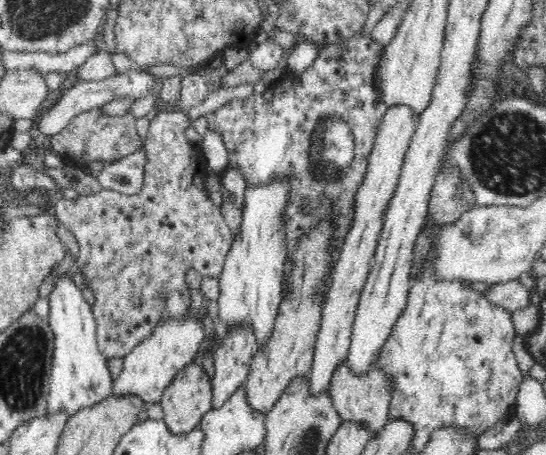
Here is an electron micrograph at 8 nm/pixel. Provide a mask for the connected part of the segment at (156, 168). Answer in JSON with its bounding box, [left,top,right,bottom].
[53,89,234,360]

